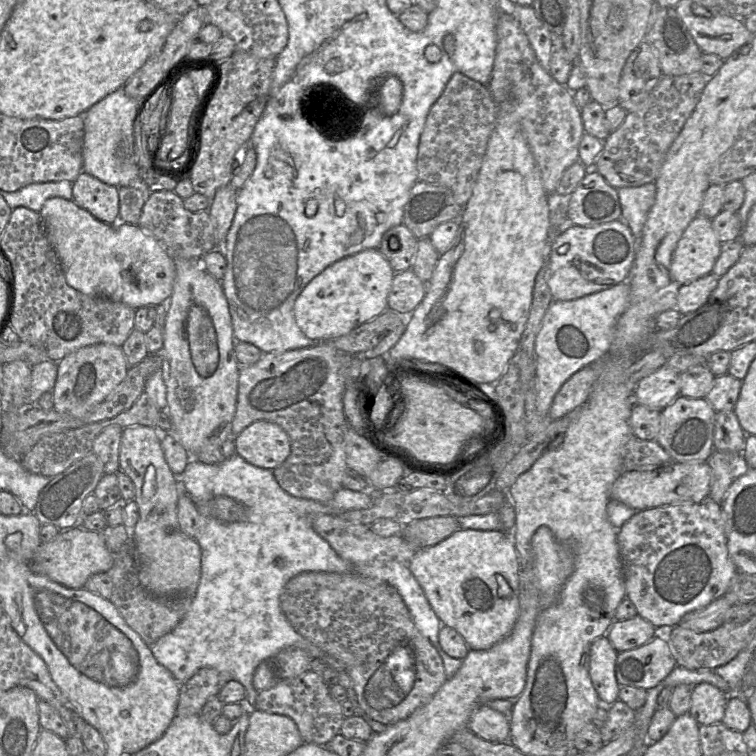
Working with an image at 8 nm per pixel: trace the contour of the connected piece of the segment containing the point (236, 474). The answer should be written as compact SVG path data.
M237 453L218 464L205 464L196 458L190 458L185 470L178 478L183 491L191 497L196 506L204 505L216 496L227 496L246 507L247 517L242 521L221 522L215 518L200 514L200 532L198 533L198 538L195 539L201 548L201 575L197 591L192 597L189 609L177 626L150 646L157 662L167 668L177 682L186 682L199 669L204 667L228 672L233 680L240 682L244 686L246 692L244 704L247 708L249 710L256 709L255 702L258 691L254 688L252 682L256 667L263 661L272 660L284 648L298 647L306 651L312 659L320 658L328 667L338 670L338 684L347 691L348 700L354 706L355 715L362 717L374 733L383 732L387 726L371 719L360 708L352 681L344 669L341 668L341 664L302 637L293 628L281 610L280 593L285 584L294 576L310 571L340 574L358 573L362 577L371 577L390 584L396 588L403 599L416 628L438 651L443 661L446 677L452 677L461 667L463 659L452 658L442 649L438 638L442 623L431 608L408 565L397 561L388 561L373 562L366 566L354 566L349 561L341 558L312 527L312 517L317 514L340 515L348 510L370 508L374 504L374 500L370 495L362 491L352 491L342 487L330 501L324 503L297 498L281 488L274 477L273 470L252 465Z

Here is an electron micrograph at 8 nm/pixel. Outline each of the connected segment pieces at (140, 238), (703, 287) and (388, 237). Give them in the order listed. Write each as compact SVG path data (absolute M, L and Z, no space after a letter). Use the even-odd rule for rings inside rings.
M52 197L45 201L40 216L47 239L55 251L67 281L72 288L86 295L103 295L114 301L125 303L134 309L143 306L158 306L173 292L176 278L174 259L157 239L146 233L139 225L121 223L117 220L108 224L96 219L74 200Z
M712 273L700 277L688 284L679 285L677 290L677 311L681 315L699 309L706 303L716 288L719 277Z
M400 224L389 229L382 237L379 252L388 260L395 273L411 269L418 239Z

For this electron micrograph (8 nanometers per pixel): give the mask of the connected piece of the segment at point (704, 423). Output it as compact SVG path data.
M678 395L661 410L657 443L671 456L673 462L707 461L714 451L714 423L716 411L705 398Z

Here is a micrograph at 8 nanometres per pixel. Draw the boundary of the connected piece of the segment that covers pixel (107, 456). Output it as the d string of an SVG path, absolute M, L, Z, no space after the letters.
M119 425L109 426L93 443L93 453L101 459L104 474L117 473L120 470L119 453L123 429Z

